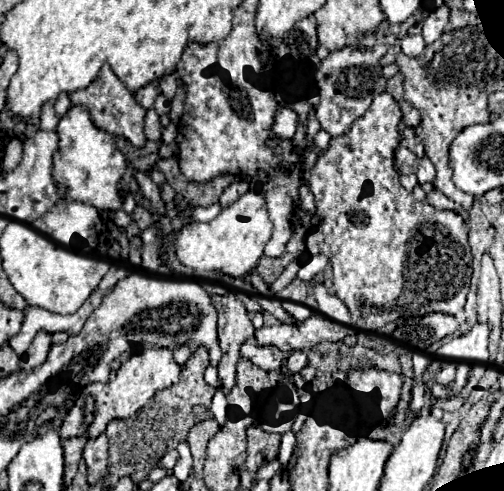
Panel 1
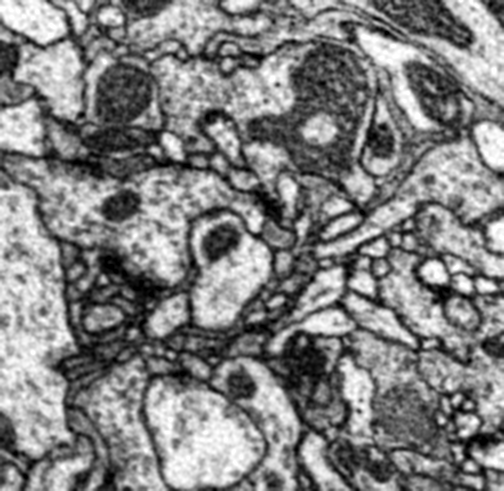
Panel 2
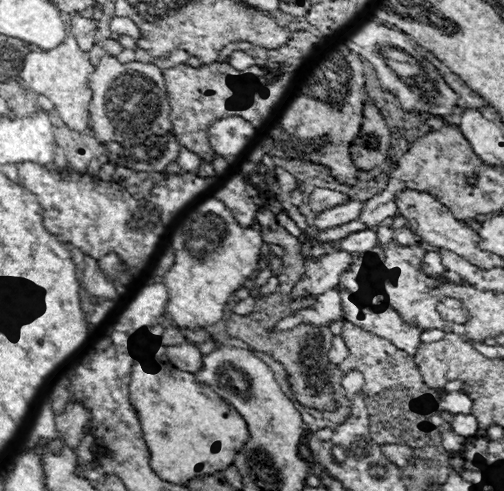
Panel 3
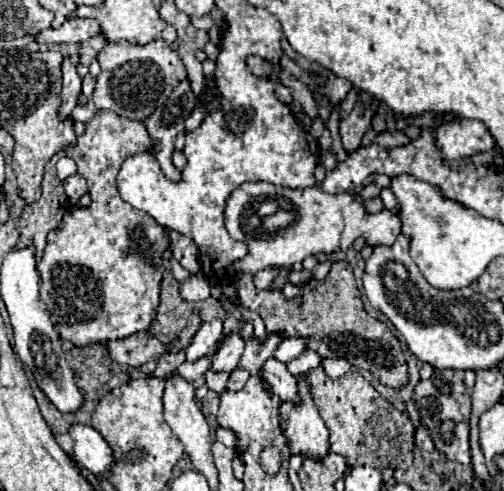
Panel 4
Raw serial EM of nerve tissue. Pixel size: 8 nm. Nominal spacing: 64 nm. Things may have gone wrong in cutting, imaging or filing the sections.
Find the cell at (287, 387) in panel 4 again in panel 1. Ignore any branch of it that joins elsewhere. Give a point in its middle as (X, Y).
(388, 262)

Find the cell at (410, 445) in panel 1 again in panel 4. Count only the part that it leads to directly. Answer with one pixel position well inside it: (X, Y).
(92, 451)

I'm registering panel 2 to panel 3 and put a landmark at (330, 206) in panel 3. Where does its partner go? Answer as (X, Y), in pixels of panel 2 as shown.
(341, 214)

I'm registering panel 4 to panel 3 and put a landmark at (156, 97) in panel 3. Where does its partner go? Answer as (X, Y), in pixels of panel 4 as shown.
(123, 104)

